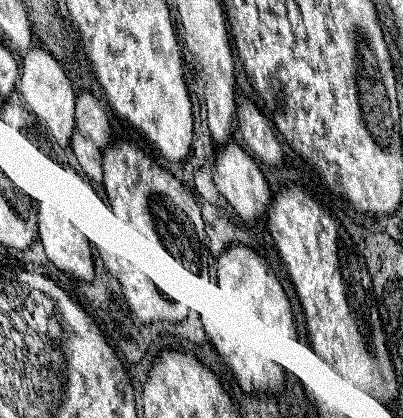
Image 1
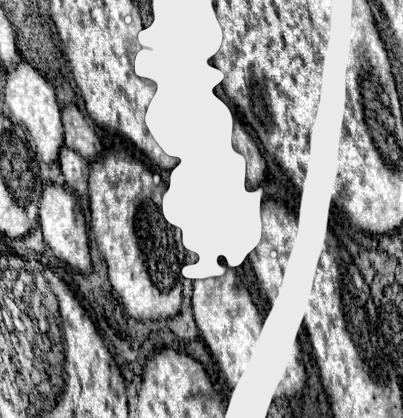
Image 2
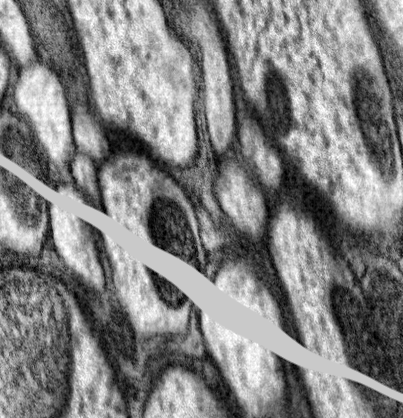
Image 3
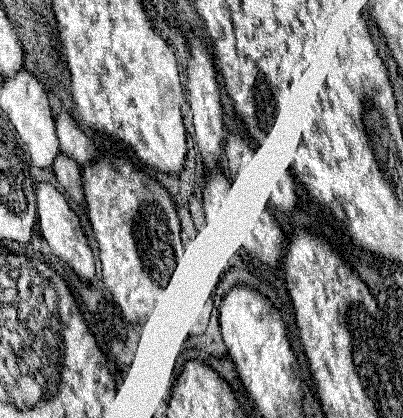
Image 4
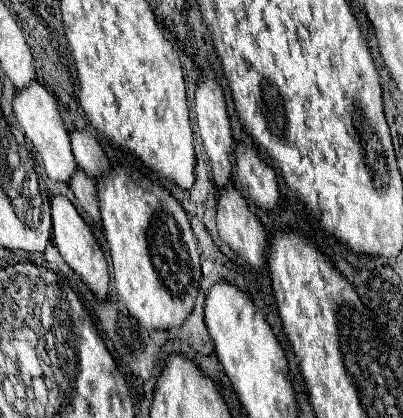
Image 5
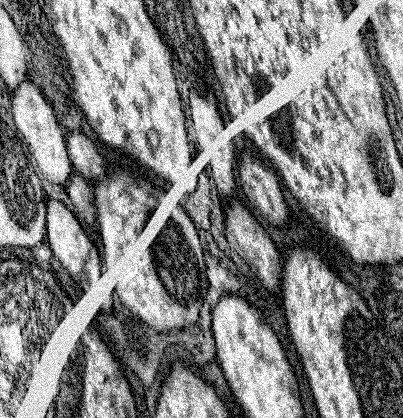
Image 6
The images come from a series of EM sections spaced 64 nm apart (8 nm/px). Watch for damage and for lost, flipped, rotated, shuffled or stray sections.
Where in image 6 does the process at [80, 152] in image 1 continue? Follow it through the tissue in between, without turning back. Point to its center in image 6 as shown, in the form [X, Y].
[78, 189]

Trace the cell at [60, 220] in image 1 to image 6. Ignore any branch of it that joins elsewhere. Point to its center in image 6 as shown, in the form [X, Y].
[70, 244]

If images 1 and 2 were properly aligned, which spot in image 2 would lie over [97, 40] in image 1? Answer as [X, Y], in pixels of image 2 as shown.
[76, 49]

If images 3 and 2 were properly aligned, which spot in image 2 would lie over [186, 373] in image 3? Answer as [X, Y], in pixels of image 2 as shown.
[179, 357]

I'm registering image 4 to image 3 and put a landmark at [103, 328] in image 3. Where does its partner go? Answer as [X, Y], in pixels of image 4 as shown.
[94, 309]

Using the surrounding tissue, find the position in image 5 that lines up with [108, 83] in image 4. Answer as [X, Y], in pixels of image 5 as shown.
[118, 89]

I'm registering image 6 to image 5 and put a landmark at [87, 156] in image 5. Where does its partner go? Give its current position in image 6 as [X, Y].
[83, 152]

